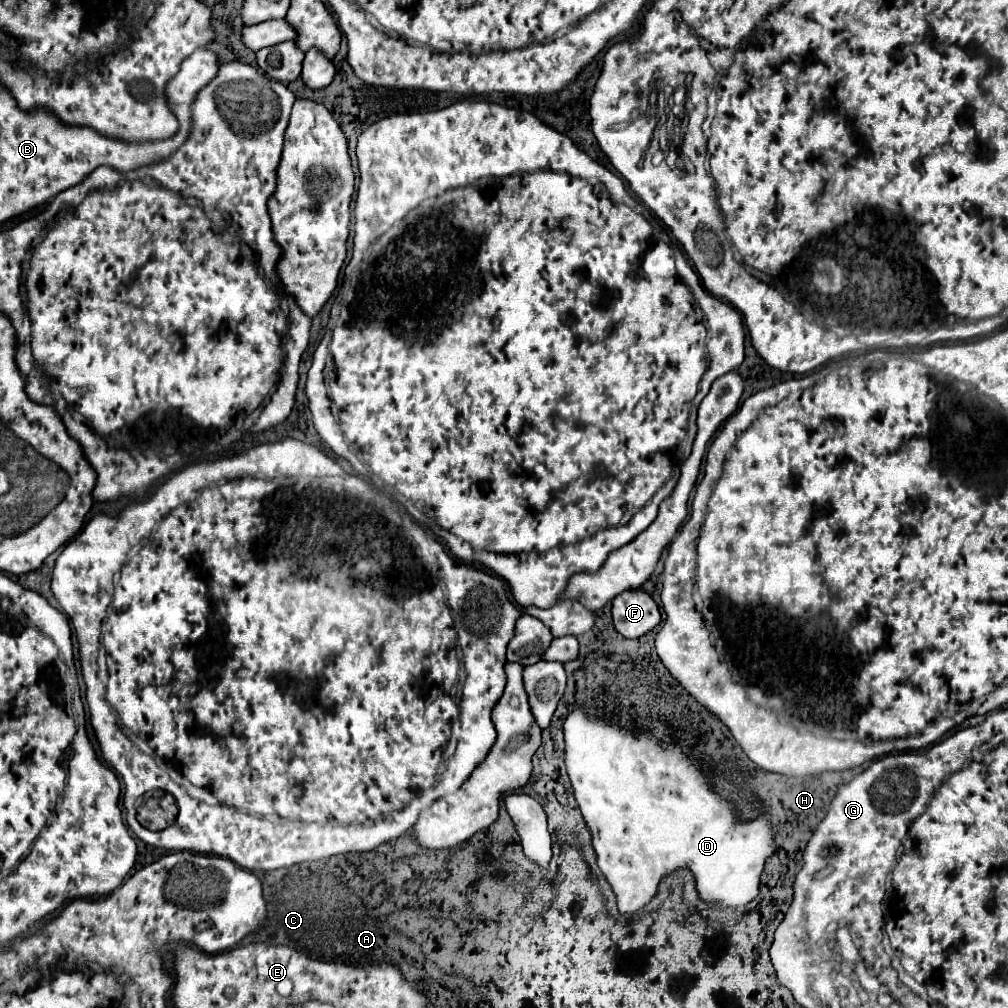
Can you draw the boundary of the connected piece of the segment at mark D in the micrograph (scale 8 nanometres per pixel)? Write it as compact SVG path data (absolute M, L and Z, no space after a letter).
M574 710L564 722L566 766L578 808L592 832L598 868L610 882L622 914L640 910L658 888L658 882L676 868L690 868L702 900L720 906L748 904L758 894L760 874L768 856L776 850L774 832L766 816L740 822L734 810L710 790L710 780L700 772L700 762L686 760L682 746L632 736L618 726Z

